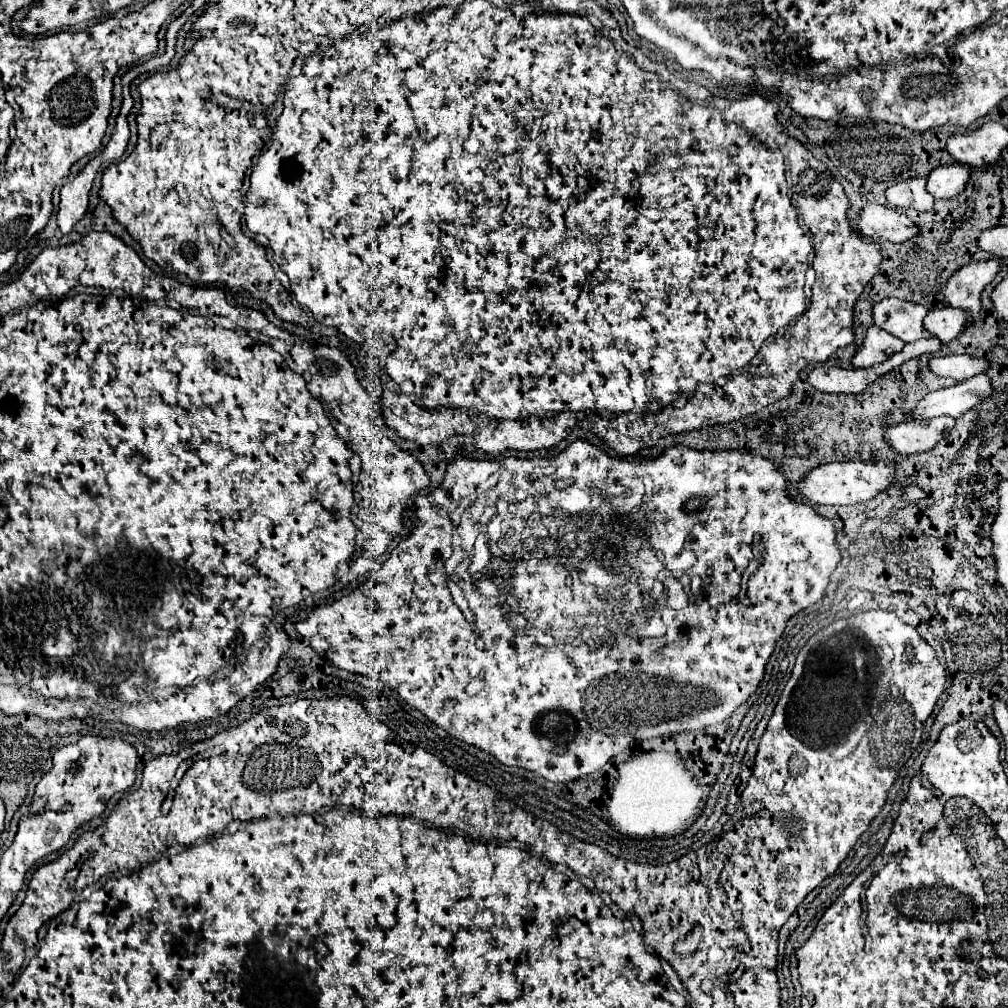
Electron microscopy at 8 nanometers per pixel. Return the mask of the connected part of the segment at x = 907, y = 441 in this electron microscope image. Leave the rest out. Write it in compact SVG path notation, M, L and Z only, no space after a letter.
M950 416L918 420L888 428L886 440L900 454L916 454L934 448L952 428L956 420Z

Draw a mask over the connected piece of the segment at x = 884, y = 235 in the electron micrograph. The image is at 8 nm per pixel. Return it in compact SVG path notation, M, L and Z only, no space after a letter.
M868 204L862 210L858 228L860 228L862 236L874 238L874 240L882 238L882 240L890 240L894 244L908 242L920 234L918 226L906 214L892 210L892 208L878 206L878 204Z

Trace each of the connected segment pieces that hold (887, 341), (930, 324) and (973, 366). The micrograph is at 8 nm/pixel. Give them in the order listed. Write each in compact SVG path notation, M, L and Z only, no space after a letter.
M872 326L866 332L862 348L852 358L852 366L854 368L868 368L868 366L880 364L880 362L888 360L894 352L900 352L902 346L904 346L904 342L898 340L896 336L890 336L886 330Z
M940 308L928 312L924 318L924 326L930 334L934 334L942 342L950 342L952 338L960 336L966 326L972 322L970 312L962 308Z
M970 354L930 358L930 368L932 368L934 374L950 376L950 378L954 378L958 382L988 370L988 366L990 366L990 362L986 358L976 358L976 356L970 356Z

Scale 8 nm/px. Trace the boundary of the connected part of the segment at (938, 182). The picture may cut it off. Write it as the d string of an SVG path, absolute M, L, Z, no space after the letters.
M960 164L942 166L942 168L936 168L934 172L930 172L926 188L934 198L950 200L950 198L958 196L960 192L964 192L968 178L970 178L970 168L966 168L966 166L960 166Z

